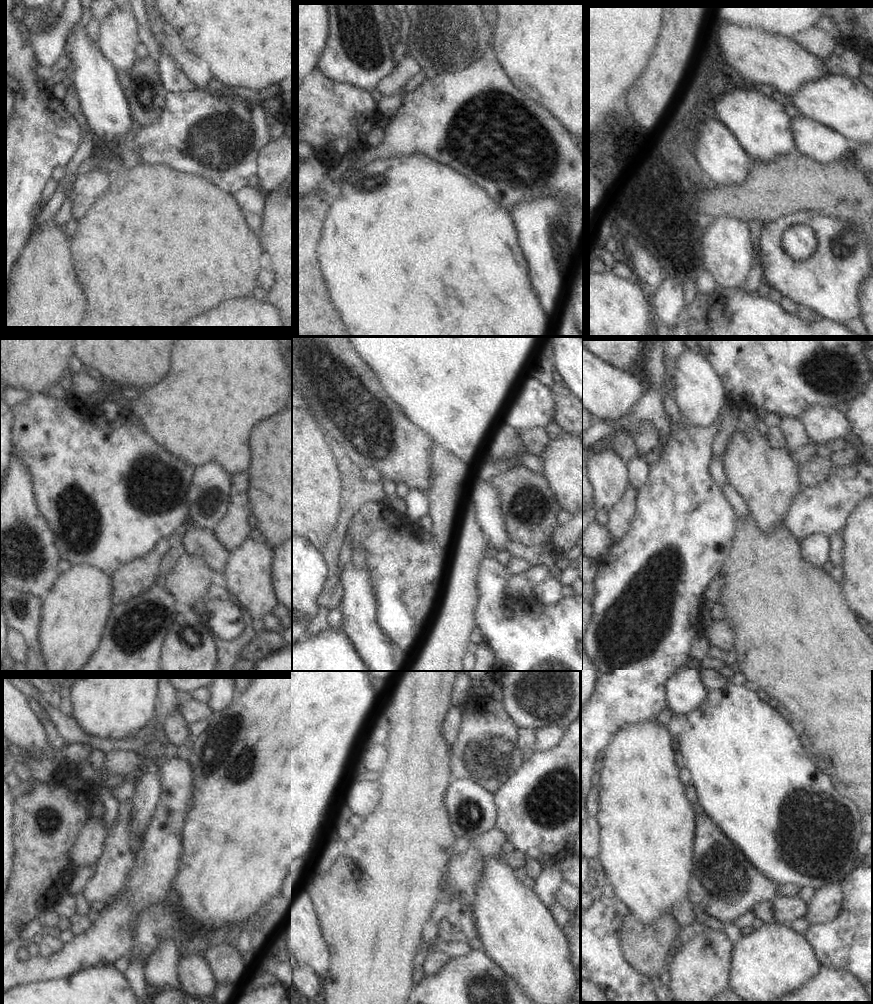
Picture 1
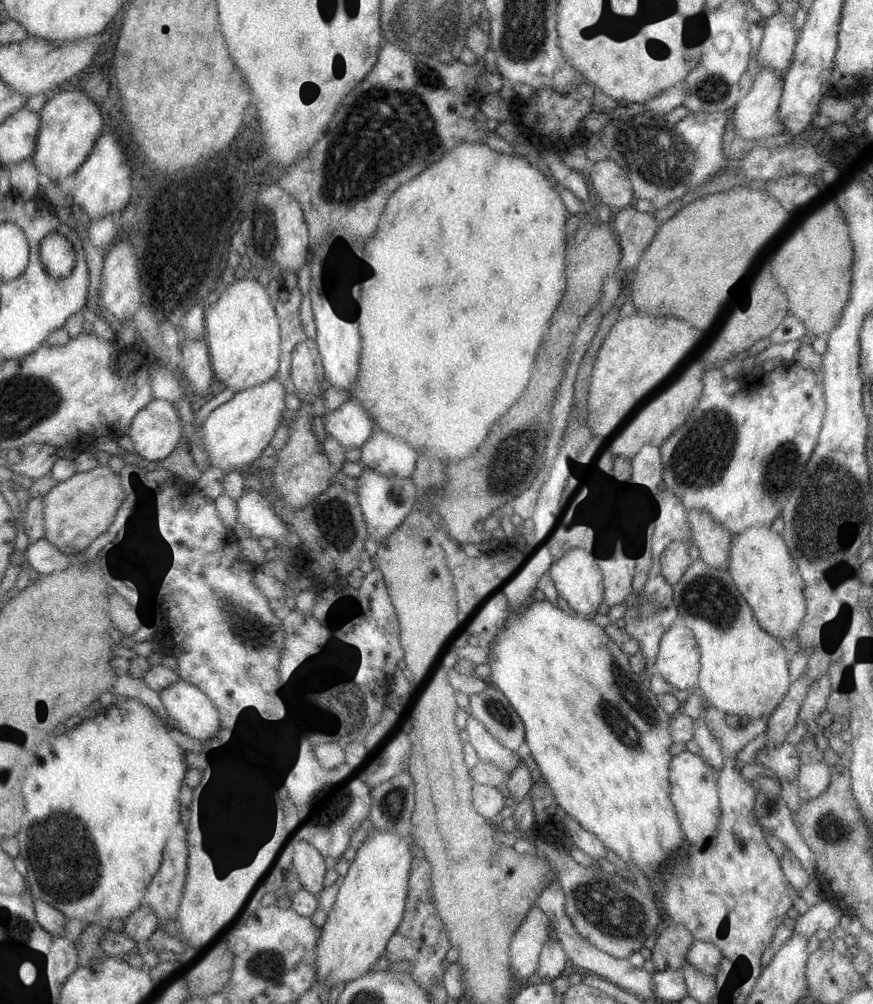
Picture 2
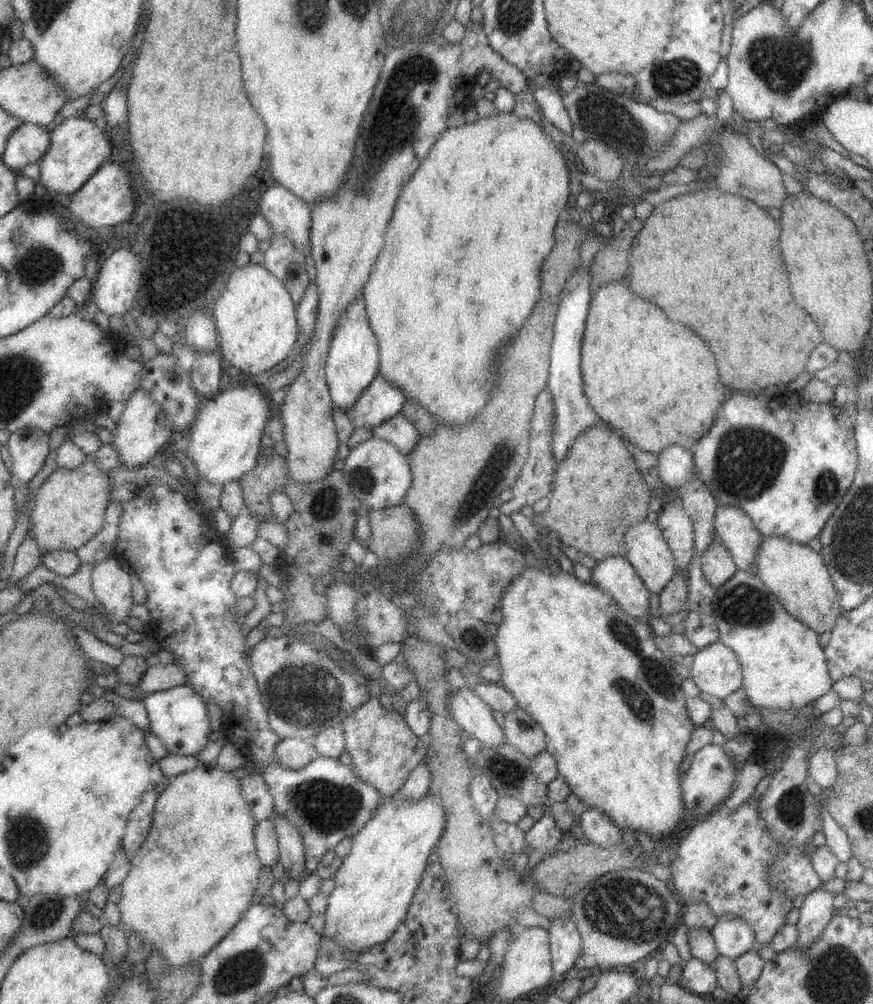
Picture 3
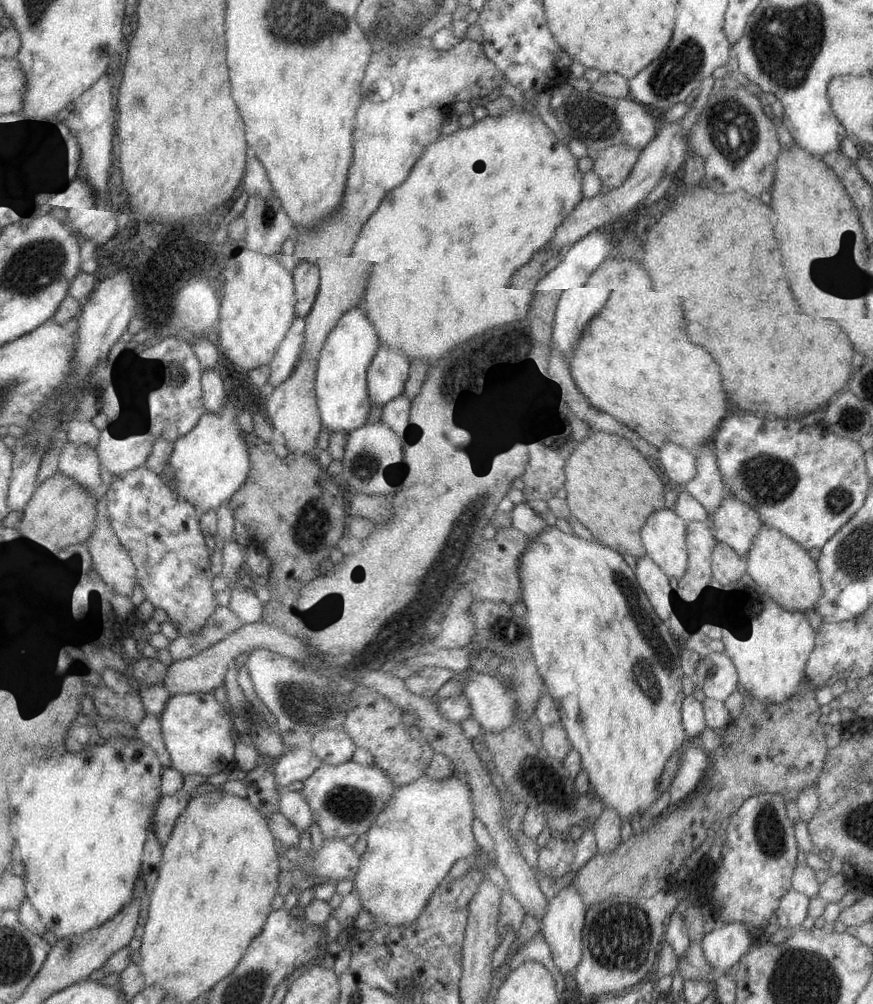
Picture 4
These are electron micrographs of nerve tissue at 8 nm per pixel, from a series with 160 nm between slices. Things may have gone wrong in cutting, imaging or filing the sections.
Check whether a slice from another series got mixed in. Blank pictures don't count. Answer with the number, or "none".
none

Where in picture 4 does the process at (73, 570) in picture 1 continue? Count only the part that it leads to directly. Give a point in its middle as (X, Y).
(781, 568)

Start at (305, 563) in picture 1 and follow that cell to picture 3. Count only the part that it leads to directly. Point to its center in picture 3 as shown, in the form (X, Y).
(615, 577)

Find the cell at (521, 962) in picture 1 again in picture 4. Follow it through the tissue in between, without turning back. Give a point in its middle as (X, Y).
(426, 826)

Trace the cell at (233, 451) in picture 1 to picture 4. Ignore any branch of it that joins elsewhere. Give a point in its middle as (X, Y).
(635, 369)

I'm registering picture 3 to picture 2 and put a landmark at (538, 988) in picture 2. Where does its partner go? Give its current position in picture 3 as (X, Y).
(548, 997)

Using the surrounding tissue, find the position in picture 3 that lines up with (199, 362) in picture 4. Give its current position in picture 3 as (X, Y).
(198, 367)

